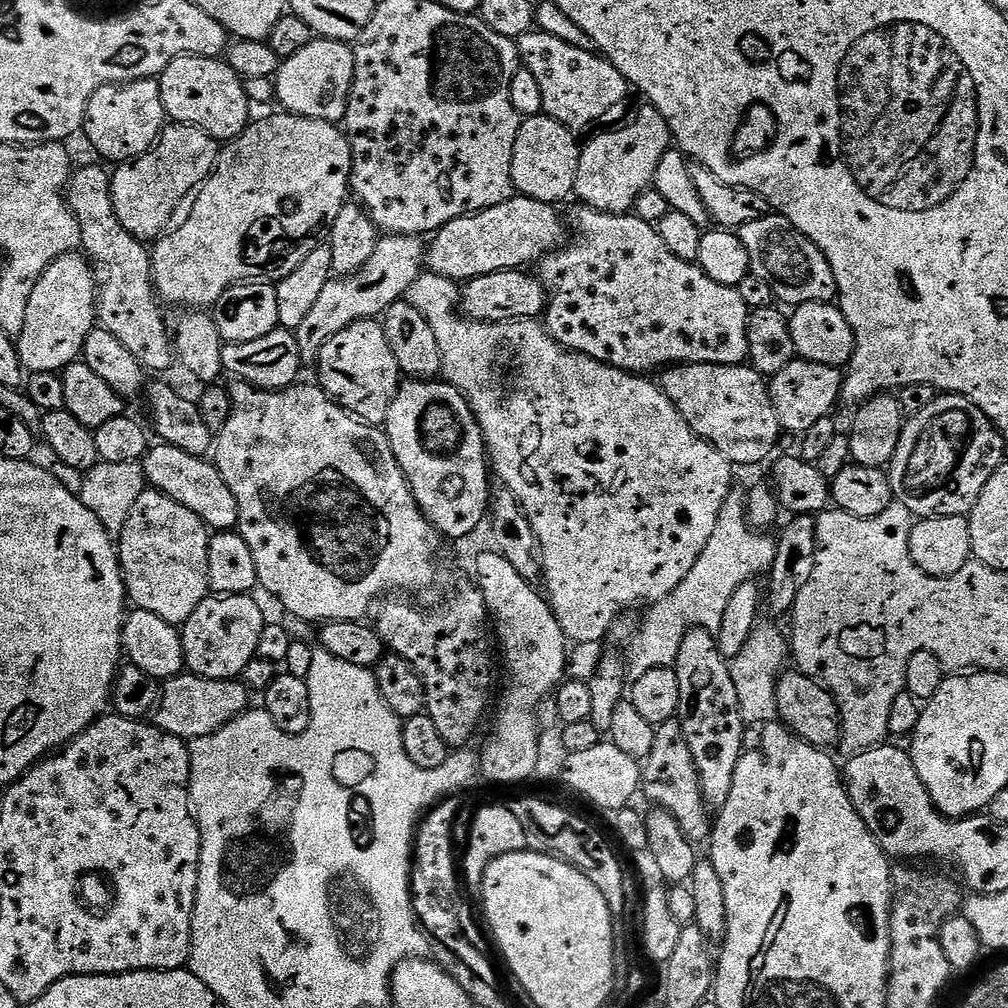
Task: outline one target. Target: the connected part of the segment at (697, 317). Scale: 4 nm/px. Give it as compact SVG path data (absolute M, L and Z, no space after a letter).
M575 207L566 212L570 229L566 246L538 264L538 275L548 294L542 324L561 346L633 374L652 374L648 372L677 364L744 364L747 361L746 326L750 309L736 288L706 278L699 264L691 260L674 258L666 250L657 225L642 222L635 214Z

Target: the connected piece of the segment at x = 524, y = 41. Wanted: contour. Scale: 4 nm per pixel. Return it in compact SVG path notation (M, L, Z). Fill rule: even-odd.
M539 30L527 32L516 41L516 49L521 65L534 74L542 89L544 112L570 129L590 127L595 120L614 111L630 93L629 80L615 64L596 52L578 50L578 46L570 46L570 42L554 38L554 34Z

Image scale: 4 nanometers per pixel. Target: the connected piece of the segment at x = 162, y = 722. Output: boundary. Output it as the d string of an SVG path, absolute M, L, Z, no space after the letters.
M181 674L163 681L160 700L154 709L154 723L166 734L174 734L185 742L206 738L249 711L248 696L249 689L239 679L208 680L205 676Z

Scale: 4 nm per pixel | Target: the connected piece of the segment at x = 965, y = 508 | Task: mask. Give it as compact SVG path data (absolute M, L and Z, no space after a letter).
M940 394L926 410L919 412L905 423L898 438L898 450L887 465L888 481L892 487L895 503L906 506L913 517L929 516L967 516L974 510L986 482L1005 463L1004 448L1006 442L999 430L992 425L990 418L978 410L975 400L968 400L959 394Z

